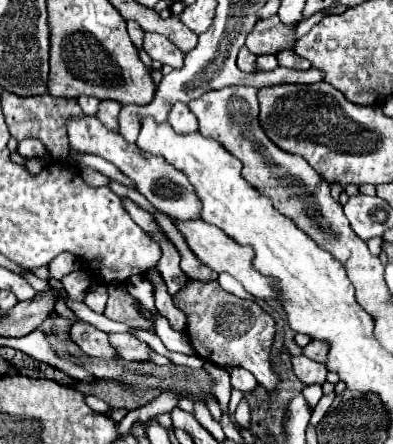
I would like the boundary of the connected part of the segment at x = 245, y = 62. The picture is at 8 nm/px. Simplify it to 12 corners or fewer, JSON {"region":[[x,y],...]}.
{"region":[[247,47],[239,49],[237,67],[251,73],[255,57]]}

